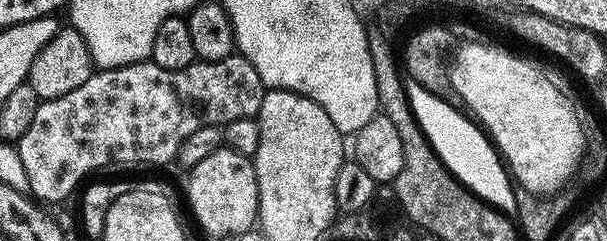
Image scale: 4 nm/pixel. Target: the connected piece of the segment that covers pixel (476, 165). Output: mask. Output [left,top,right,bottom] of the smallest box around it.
[404,81,519,217]

